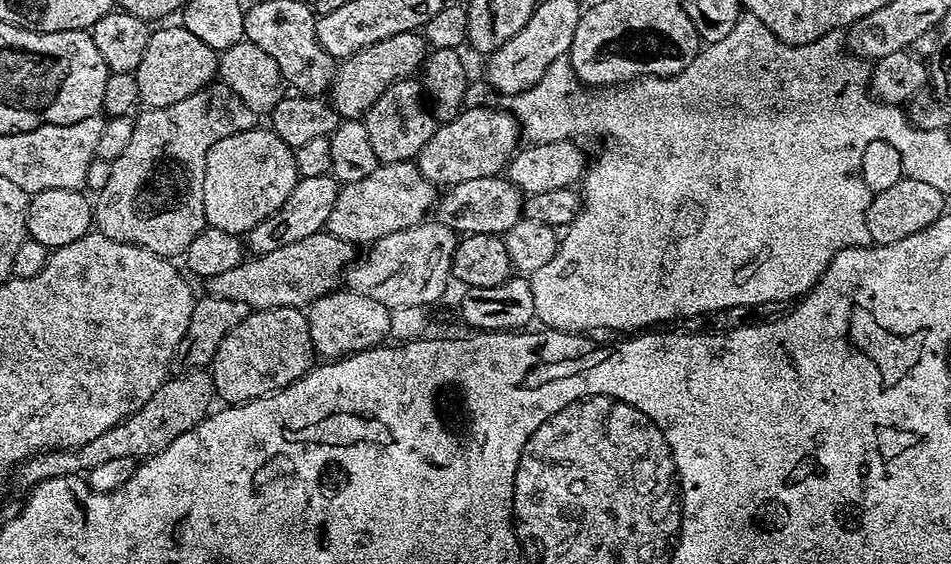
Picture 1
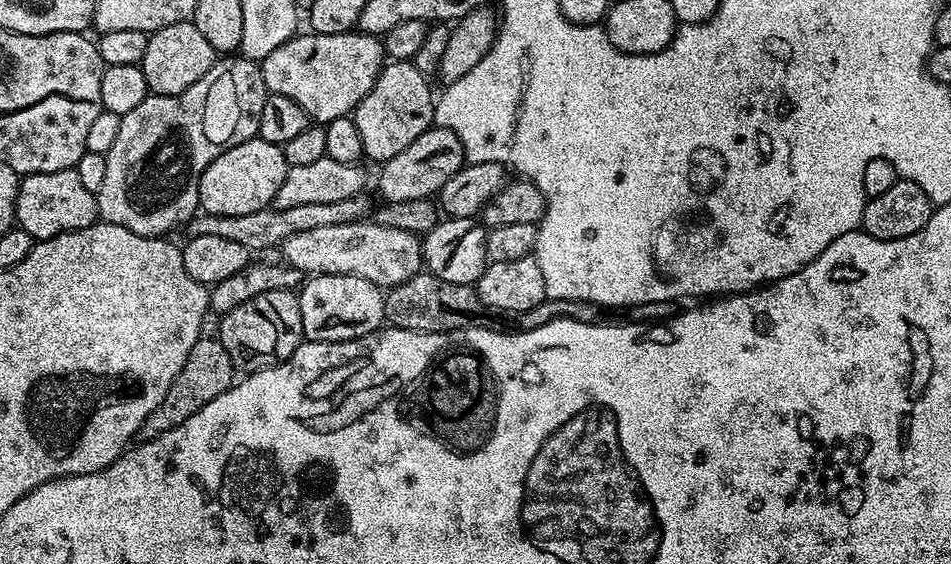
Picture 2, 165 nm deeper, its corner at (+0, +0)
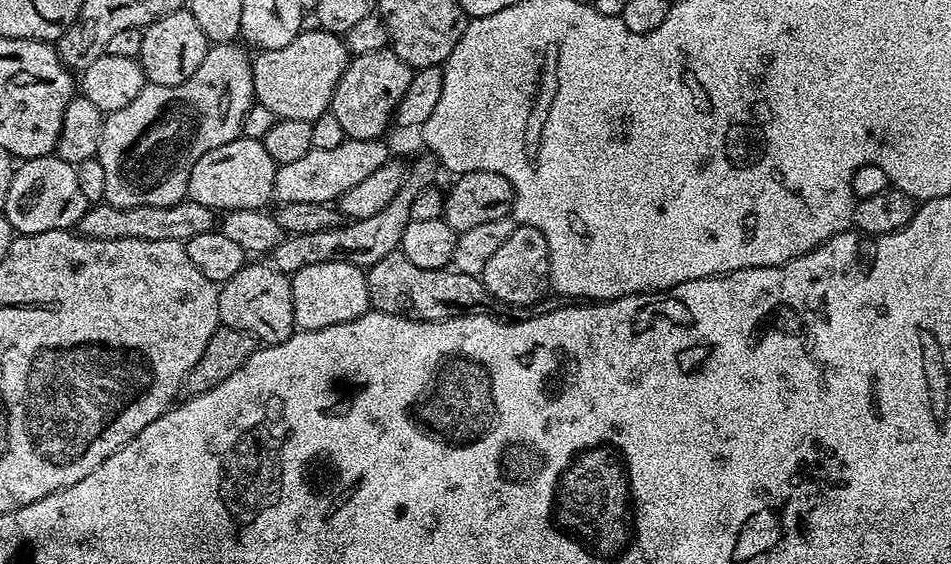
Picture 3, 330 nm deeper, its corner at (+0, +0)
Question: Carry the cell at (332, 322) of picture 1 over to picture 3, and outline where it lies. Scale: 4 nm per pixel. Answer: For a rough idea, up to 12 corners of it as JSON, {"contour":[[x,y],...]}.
{"contour":[[365,269],[291,273],[294,322],[313,332],[369,311]]}

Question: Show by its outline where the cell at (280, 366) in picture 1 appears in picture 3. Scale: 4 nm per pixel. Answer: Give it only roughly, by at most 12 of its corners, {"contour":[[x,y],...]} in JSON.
{"contour":[[245,263],[219,285],[223,327],[261,345],[297,331],[289,273]]}

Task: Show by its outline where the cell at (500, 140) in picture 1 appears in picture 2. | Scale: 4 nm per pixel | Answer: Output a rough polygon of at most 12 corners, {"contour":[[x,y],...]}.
{"contour":[[427,128],[379,165],[384,202],[432,198],[466,161],[450,130]]}

